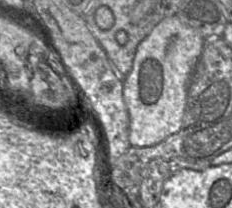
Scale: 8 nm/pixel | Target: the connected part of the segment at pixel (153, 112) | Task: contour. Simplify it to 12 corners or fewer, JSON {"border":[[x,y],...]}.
{"border":[[177,16],[124,77],[132,147],[183,124],[205,38]]}

